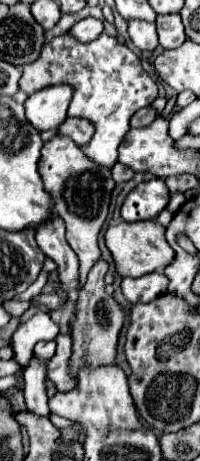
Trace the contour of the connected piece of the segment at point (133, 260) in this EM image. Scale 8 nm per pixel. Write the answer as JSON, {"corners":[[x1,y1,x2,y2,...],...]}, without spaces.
{"corners":[[148,220,148,222,122,222,116,226,108,226,104,238,106,238,106,246,112,252,114,264,116,264,116,272,124,278,124,276,144,276,150,272,162,272,172,260,174,260,174,250,170,248,170,244,164,238,164,226]]}

